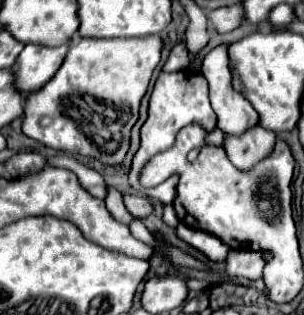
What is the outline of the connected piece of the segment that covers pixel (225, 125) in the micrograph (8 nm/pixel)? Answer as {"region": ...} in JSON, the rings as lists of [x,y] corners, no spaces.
{"region":[[[228,42],[218,44],[216,48],[212,48],[202,64],[202,74],[210,84],[210,102],[212,108],[218,116],[218,126],[222,128],[224,134],[240,134],[246,128],[250,128],[252,124],[258,124],[258,112],[252,108],[252,104],[232,86],[232,70],[230,70],[230,58],[228,58]]]}

